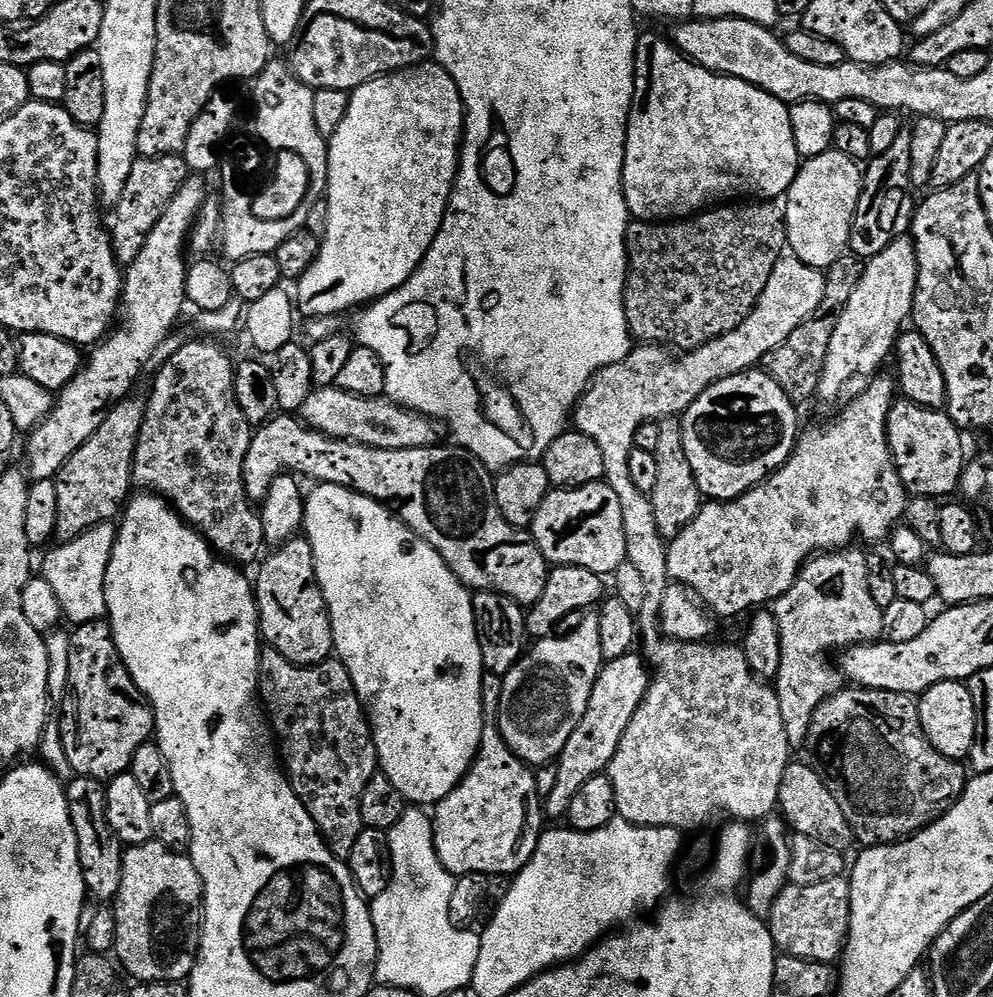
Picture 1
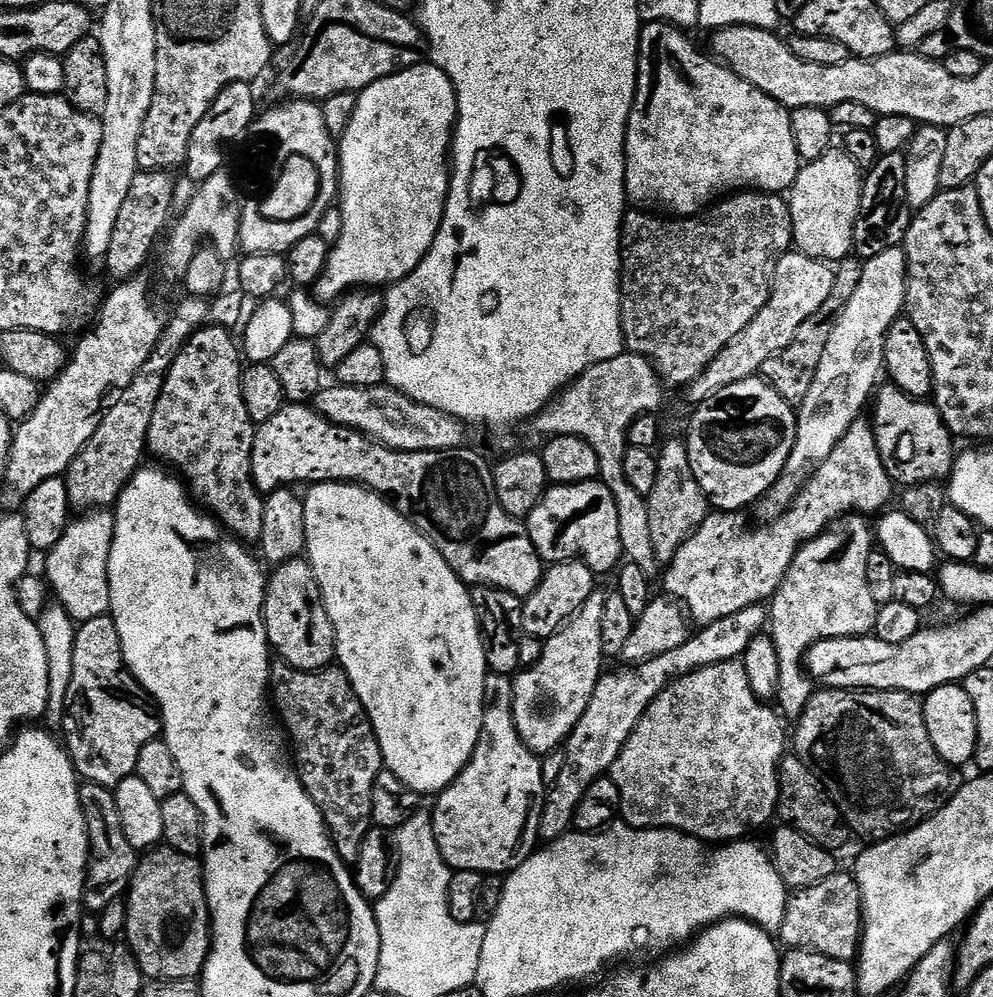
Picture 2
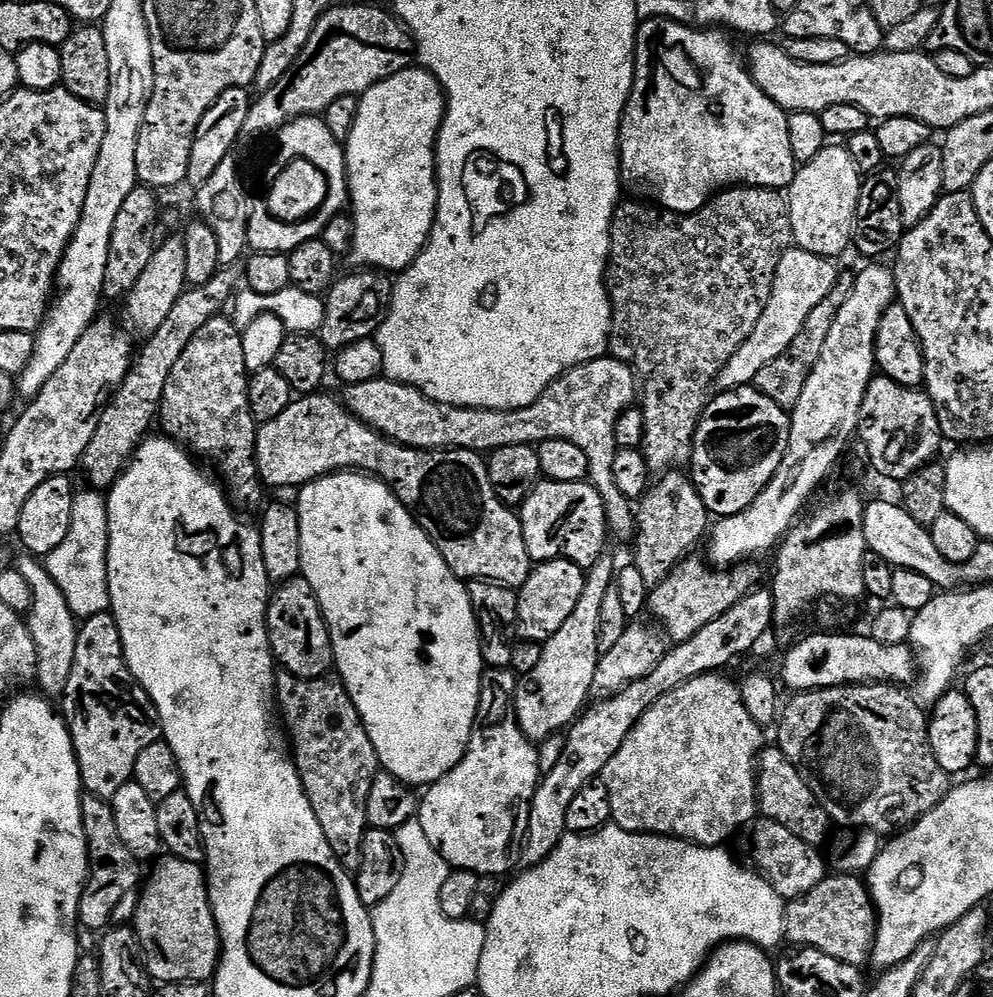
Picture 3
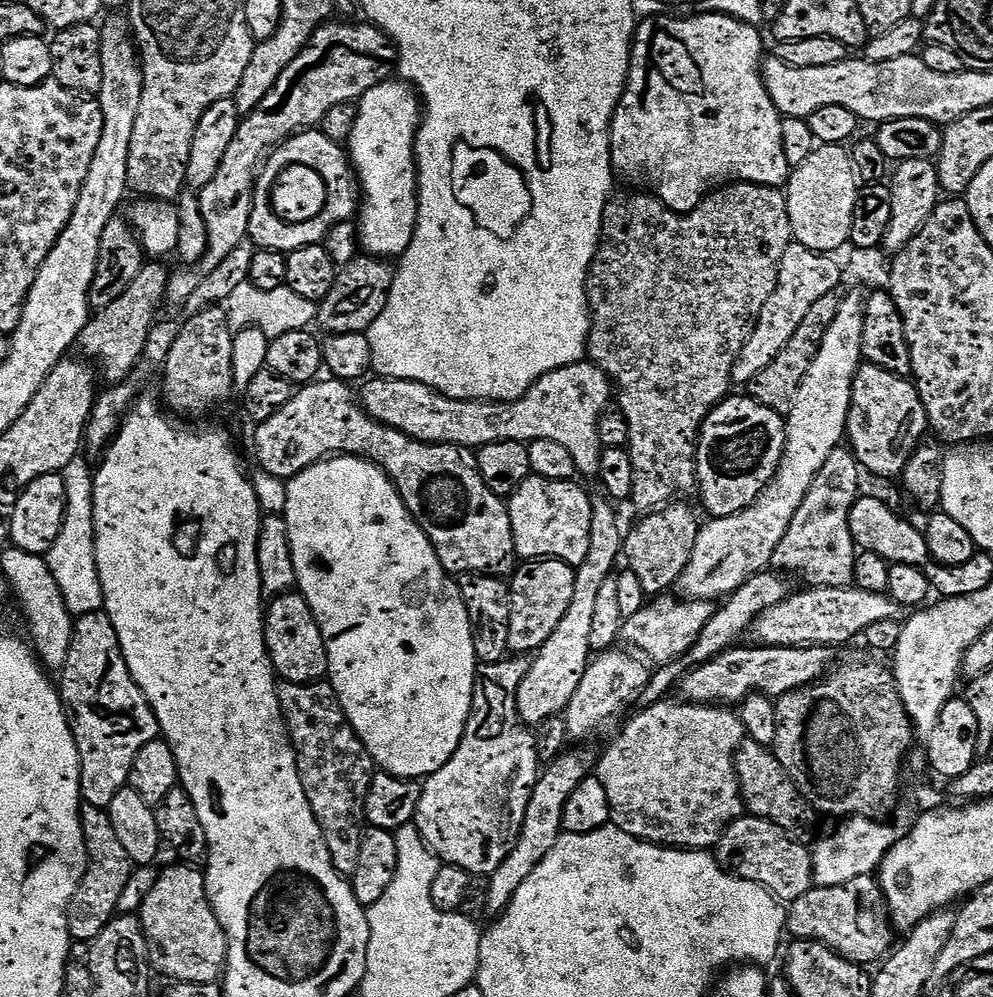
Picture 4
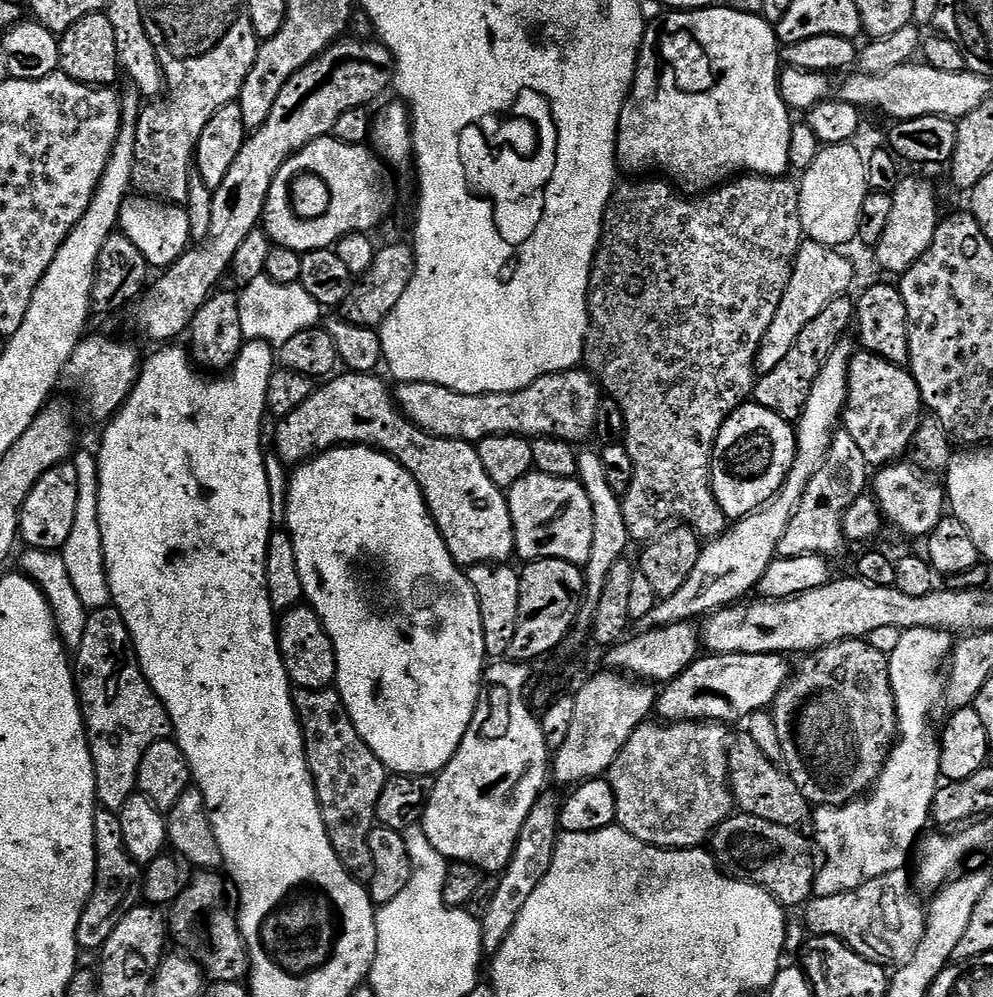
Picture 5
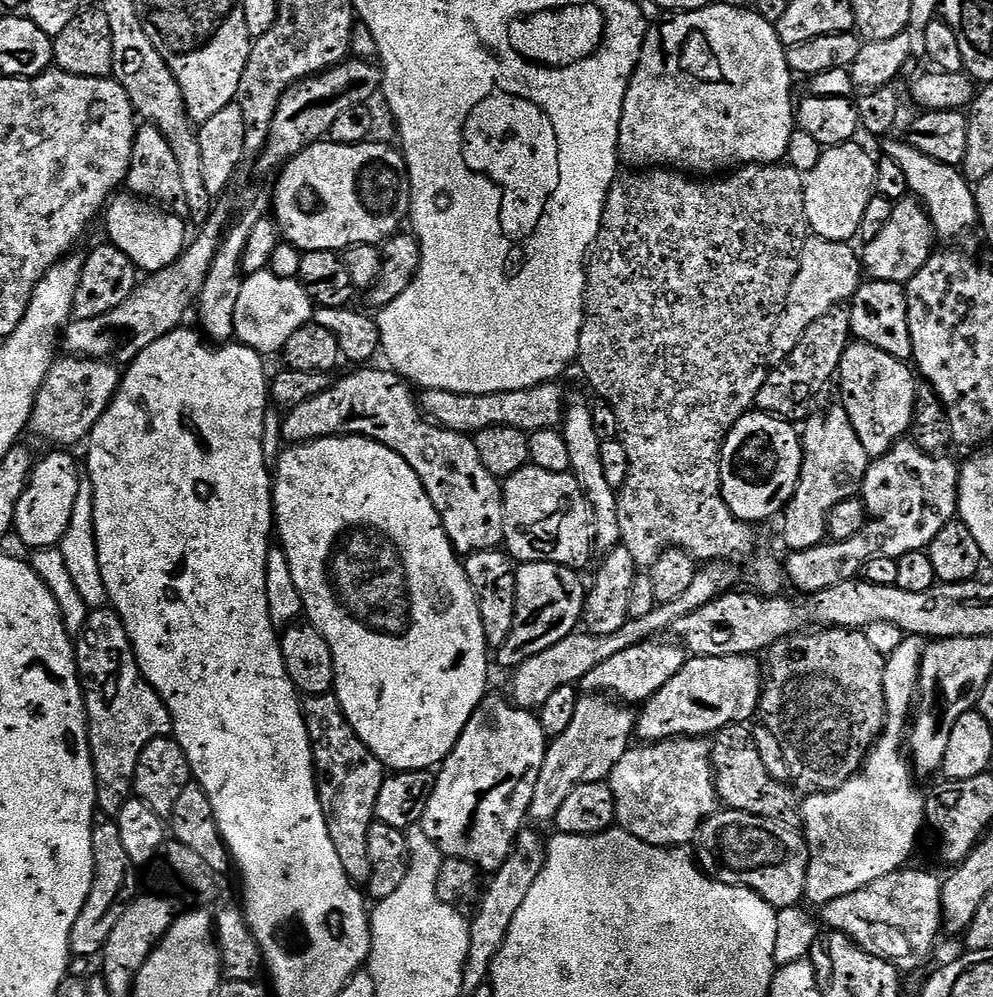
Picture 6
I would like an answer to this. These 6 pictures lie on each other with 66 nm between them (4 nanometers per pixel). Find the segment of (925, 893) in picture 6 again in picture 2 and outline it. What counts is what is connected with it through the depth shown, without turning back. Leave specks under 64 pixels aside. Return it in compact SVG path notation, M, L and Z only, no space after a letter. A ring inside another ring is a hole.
M837 870L830 878L818 882L809 888L801 888L789 899L786 906L786 918L782 922L778 936L788 943L789 949L810 948L818 952L824 952L833 956L836 960L849 962L857 959L862 939L862 917L864 915L864 903L860 900L860 887L856 884L855 875Z

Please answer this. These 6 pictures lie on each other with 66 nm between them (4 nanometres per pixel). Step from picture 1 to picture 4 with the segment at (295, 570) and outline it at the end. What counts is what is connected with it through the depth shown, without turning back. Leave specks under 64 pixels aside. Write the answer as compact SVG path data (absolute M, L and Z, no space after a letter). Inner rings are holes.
M280 594L266 608L266 635L274 667L289 684L314 684L329 675L328 645L320 622L308 601L300 594Z

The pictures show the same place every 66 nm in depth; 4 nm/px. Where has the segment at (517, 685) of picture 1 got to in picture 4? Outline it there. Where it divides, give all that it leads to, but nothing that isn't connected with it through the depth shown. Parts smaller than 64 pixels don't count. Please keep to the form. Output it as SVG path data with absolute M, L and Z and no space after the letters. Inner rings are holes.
M597 515L592 522L592 549L584 563L579 565L576 577L574 602L562 618L558 630L535 653L518 688L518 708L520 717L529 726L544 726L549 720L559 717L575 696L583 675L594 656L592 631L594 630L594 610L605 591L604 583L612 571L615 573L616 559L622 556L622 531L608 516Z

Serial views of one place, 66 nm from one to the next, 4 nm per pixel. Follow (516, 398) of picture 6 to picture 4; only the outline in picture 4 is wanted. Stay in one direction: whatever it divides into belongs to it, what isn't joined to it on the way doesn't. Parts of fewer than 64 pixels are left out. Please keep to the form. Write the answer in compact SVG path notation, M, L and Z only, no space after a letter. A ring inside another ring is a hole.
M581 362L578 364L571 364L570 366L562 366L558 370L554 370L550 374L543 376L537 384L532 385L532 388L525 394L519 396L517 400L459 400L446 395L444 392L439 392L436 388L426 386L422 382L414 382L413 380L394 380L391 378L379 378L380 380L369 379L362 388L362 407L365 412L384 424L390 426L409 436L415 440L421 440L427 444L449 444L450 446L458 446L459 448L471 448L479 450L490 446L494 442L522 442L530 445L539 440L549 440L550 442L562 442L562 446L566 446L570 450L570 454L574 454L574 462L576 463L576 471L581 477L592 476L601 471L602 461L604 459L604 449L606 447L605 441L600 441L600 419L604 416L604 411L608 408L608 403L613 403L614 400L614 384L607 372L600 369L599 366L591 362Z

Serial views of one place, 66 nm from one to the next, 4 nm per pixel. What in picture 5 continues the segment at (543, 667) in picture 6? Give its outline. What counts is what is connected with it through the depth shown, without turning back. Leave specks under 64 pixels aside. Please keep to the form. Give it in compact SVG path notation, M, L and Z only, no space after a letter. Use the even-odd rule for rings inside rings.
M837 347L826 358L821 372L814 378L810 398L795 425L794 466L779 494L757 512L751 512L749 516L743 516L741 520L735 521L723 534L709 539L701 547L698 562L695 563L694 570L686 578L686 582L671 596L657 599L653 609L641 620L635 621L634 628L637 633L665 628L670 624L699 621L715 612L717 608L727 608L743 601L744 595L759 585L762 574L766 574L773 560L777 559L782 534L786 534L786 526L790 526L790 518L802 502L806 486L828 457L828 452L832 448L832 438L841 427L844 406L848 403L848 373L853 355L853 349Z

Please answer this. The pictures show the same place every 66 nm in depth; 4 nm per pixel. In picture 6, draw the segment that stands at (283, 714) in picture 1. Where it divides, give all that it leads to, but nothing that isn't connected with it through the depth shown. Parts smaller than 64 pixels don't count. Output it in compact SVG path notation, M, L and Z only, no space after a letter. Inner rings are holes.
M336 695L309 696L303 701L302 707L312 743L312 762L316 765L316 790L320 794L320 805L334 842L334 850L338 850L342 870L346 870L353 884L367 885L372 867L370 850L366 850L366 838L376 820L378 790L382 790L386 769L380 759L360 741Z

